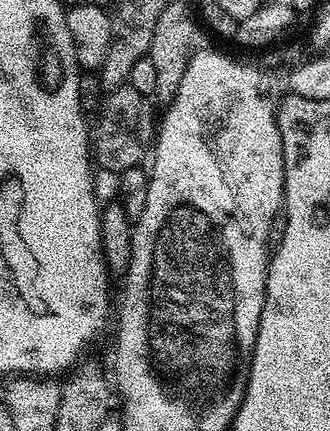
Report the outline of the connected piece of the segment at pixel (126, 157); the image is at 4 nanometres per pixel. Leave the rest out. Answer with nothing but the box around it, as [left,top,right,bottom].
[92,83,156,169]

